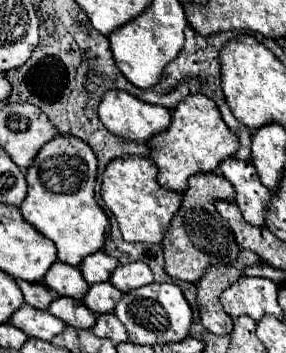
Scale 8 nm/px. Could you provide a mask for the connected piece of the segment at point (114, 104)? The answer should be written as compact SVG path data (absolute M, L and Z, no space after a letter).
M108 90L98 108L102 124L116 136L146 142L170 124L170 110L146 104L124 90Z

